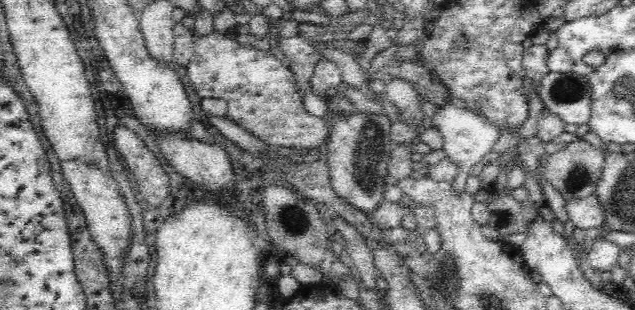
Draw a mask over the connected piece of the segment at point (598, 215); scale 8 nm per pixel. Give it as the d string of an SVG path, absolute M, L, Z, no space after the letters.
M596 194L566 201L564 208L571 229L599 230L605 223L603 208Z

